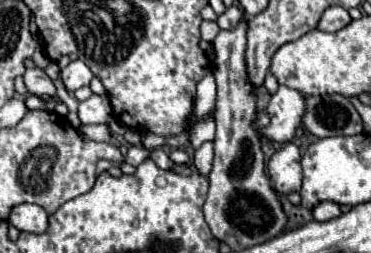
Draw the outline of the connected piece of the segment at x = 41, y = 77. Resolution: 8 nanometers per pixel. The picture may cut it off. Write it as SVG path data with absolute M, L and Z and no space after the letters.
M33 67L33 69L27 69L23 73L23 81L25 81L25 87L31 95L55 95L55 85L53 81L45 75L45 71Z

